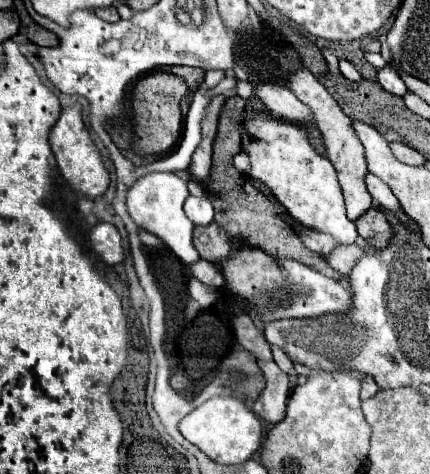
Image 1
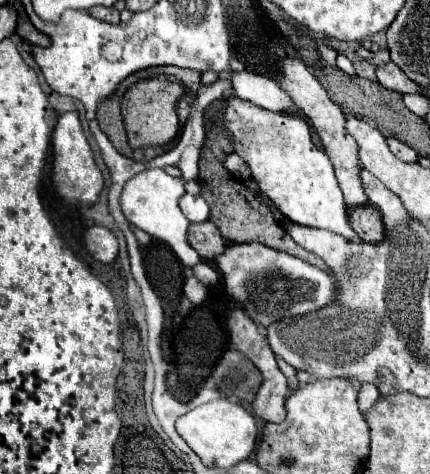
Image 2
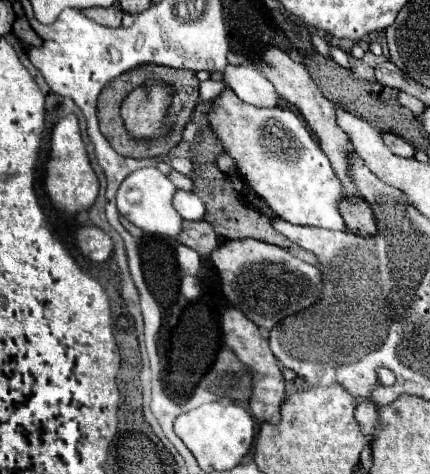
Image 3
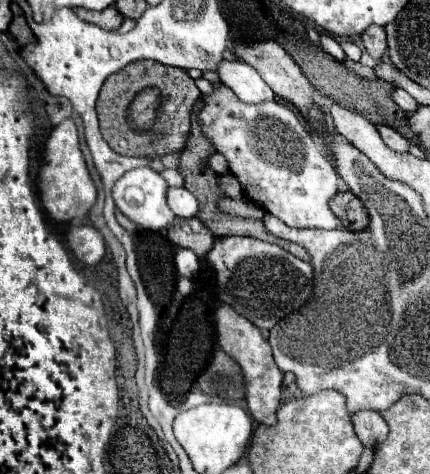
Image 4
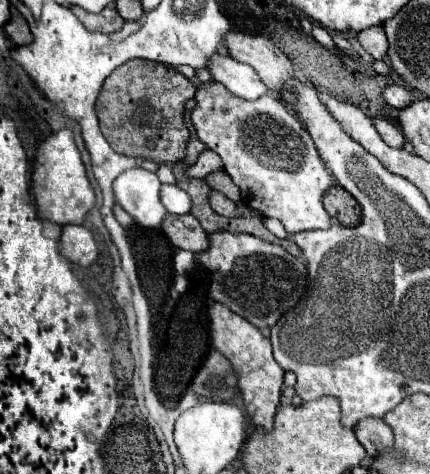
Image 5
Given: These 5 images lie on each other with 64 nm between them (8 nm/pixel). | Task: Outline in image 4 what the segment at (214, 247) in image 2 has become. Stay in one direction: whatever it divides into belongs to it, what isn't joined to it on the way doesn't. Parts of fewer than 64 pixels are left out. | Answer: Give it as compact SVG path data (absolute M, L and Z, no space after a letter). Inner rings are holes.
M176 218L176 224L168 230L168 238L178 246L196 252L198 258L204 258L214 244L214 234L198 218Z

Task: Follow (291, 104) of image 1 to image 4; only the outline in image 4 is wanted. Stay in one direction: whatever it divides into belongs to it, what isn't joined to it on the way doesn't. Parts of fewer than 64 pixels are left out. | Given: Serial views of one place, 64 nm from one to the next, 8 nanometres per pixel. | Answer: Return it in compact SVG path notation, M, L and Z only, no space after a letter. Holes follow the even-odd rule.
M228 62L218 66L220 82L226 84L242 102L248 104L260 104L264 100L274 100L272 88L264 84L262 76L246 62Z

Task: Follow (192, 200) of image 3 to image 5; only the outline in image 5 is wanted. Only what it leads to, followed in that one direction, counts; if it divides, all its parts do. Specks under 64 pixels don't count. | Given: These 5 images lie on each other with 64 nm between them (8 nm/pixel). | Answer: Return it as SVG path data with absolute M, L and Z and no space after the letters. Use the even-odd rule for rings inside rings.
M162 186L160 198L162 198L162 204L166 206L166 210L168 210L170 214L182 216L182 214L188 214L188 212L190 212L192 198L188 196L188 192L184 192L184 190L178 188L178 186Z

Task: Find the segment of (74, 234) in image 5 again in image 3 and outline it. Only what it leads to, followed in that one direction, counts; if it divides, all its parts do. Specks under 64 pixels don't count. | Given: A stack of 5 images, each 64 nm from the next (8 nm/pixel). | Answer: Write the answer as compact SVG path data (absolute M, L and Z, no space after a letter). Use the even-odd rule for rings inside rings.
M82 226L76 232L80 252L92 262L106 262L114 252L112 238L98 226Z

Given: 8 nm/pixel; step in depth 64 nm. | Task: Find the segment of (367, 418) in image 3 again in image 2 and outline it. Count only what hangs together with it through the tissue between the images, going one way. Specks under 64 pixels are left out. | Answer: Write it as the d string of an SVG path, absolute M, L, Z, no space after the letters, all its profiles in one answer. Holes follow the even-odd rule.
M362 384L360 386L360 394L358 394L358 406L362 412L368 412L372 408L372 404L378 400L380 392L374 384Z

